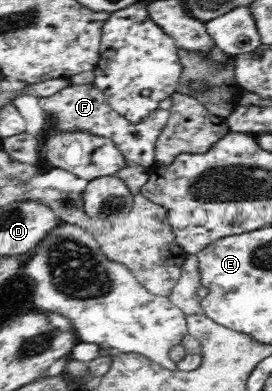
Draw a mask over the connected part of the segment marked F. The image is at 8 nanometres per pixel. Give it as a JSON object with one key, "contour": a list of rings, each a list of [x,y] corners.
{"contour":[[[94,83],[72,84],[50,97],[39,98],[39,105],[46,115],[51,116],[56,129],[68,133],[88,132],[90,135],[108,137],[115,143],[126,160],[133,161],[144,168],[149,168],[154,162],[156,142],[170,119],[168,110],[158,108],[151,111],[144,121],[136,124],[130,123],[110,107],[103,91],[98,89]]]}

